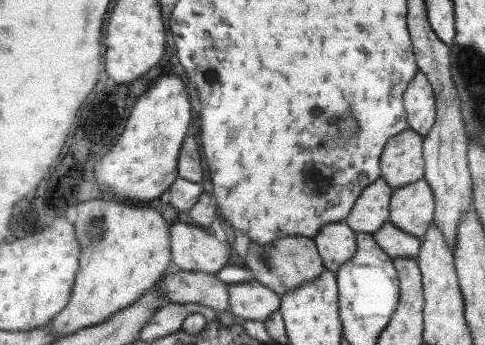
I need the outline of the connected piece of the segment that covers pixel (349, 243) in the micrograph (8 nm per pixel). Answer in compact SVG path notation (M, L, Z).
M345 221L329 223L313 237L323 264L334 273L348 259L355 258L357 238Z

